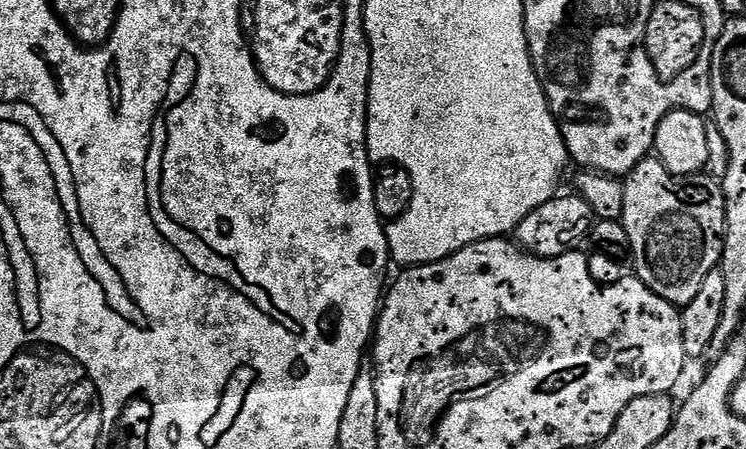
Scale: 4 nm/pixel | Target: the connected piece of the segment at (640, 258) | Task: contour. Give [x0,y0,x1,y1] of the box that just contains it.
[622,158,724,304]

